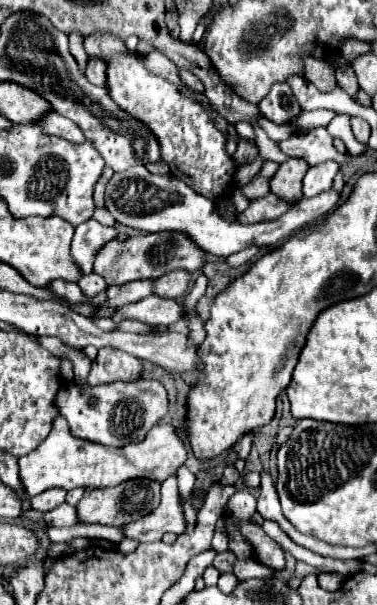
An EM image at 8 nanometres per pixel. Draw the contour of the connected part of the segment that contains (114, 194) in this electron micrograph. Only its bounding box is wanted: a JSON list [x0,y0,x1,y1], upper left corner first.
[105,166,341,258]

